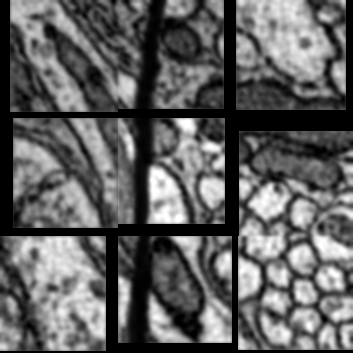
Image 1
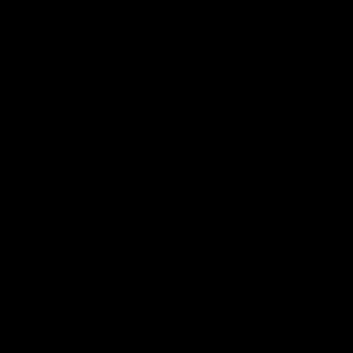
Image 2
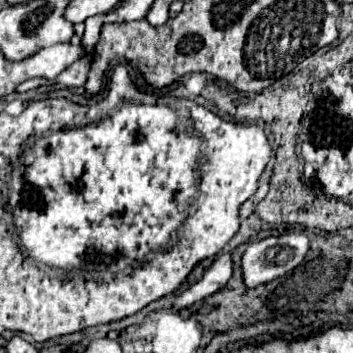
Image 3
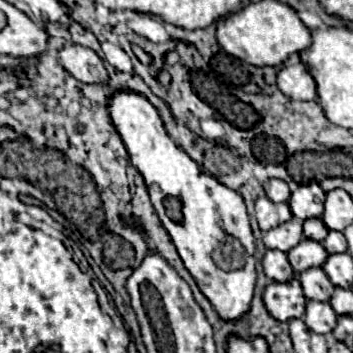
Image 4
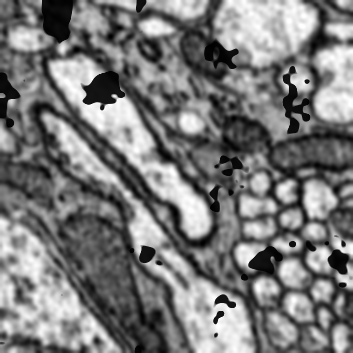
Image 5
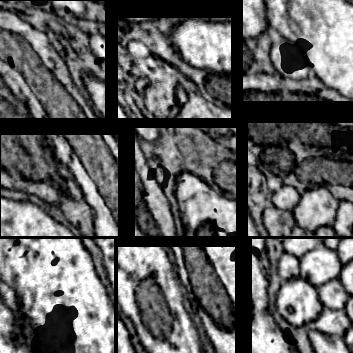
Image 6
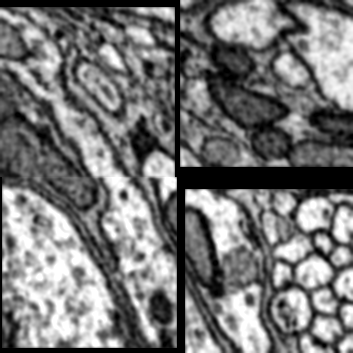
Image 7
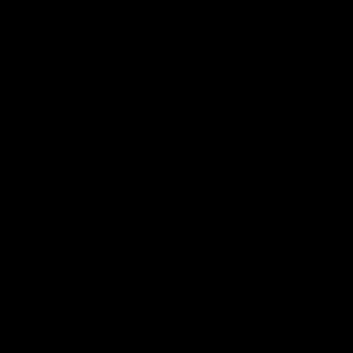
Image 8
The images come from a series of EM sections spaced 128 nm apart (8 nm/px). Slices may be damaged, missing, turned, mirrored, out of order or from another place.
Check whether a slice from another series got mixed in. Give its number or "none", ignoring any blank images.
3

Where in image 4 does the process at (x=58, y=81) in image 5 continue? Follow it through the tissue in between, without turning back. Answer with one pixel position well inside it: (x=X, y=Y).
(x=215, y=242)

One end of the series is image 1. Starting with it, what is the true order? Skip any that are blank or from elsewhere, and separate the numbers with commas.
1, 6, 7, 4, 5

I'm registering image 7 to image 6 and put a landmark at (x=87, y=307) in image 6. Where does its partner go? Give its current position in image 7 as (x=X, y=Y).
(x=92, y=299)

